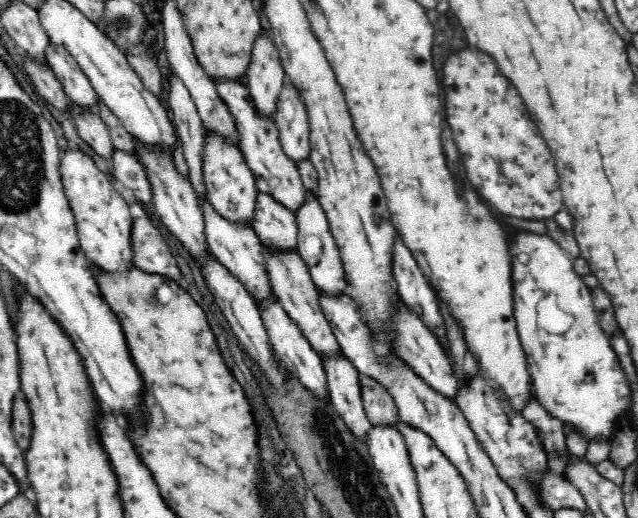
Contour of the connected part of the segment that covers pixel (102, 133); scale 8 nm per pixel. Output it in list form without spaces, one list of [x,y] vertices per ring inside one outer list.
[[[69,101],[68,115],[77,129],[79,137],[105,159],[111,160],[113,145],[109,136],[109,129],[98,112],[91,110],[89,106]]]

